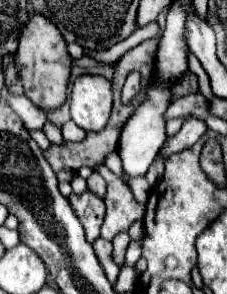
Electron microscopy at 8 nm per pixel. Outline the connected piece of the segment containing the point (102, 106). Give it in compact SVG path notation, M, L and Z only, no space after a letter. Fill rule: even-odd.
M77 76L69 100L71 119L86 131L101 131L111 114L111 82L103 76Z

